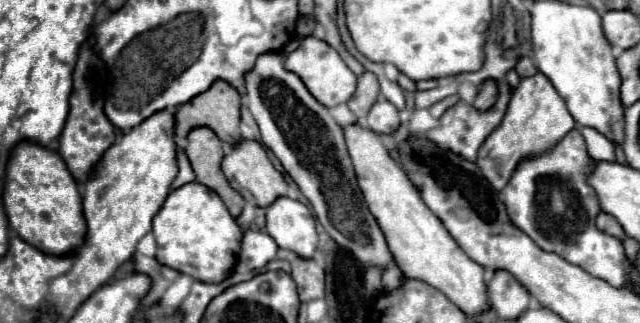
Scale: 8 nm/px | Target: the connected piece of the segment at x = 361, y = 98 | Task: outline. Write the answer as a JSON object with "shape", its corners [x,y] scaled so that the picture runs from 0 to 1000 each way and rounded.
{"shape":[[[569,223],[566,235],[559,235],[559,272],[556,272],[553,297],[541,322],[553,347],[559,378],[569,378],[575,341],[591,310],[591,297],[594,297],[594,285],[591,285],[588,235],[581,223]]]}

